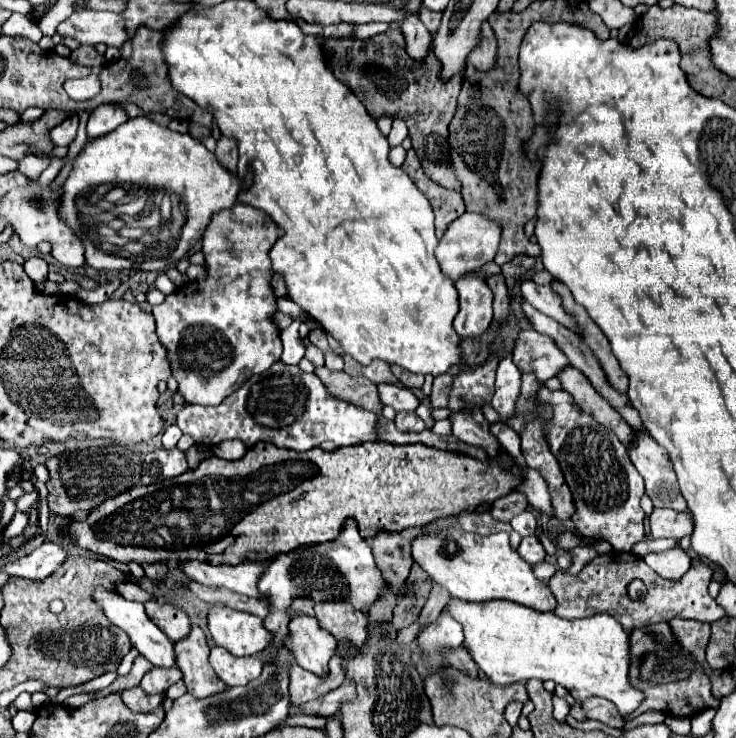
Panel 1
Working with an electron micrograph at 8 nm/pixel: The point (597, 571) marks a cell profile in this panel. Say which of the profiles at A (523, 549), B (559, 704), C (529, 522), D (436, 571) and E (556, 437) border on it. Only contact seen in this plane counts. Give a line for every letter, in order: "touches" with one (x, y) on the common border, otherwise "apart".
A: apart
B: apart
C: apart
D: touches (553, 594)
E: touches (621, 550)

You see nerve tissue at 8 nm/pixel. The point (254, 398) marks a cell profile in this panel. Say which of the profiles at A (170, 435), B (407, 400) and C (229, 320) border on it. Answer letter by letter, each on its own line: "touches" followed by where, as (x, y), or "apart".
A: touches (179, 428)
B: touches (391, 407)
C: touches (234, 390)

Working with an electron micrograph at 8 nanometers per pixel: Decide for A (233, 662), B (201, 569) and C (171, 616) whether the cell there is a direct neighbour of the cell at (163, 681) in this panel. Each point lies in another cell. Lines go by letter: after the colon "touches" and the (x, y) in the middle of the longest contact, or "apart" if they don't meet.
A: apart
B: apart
C: apart

